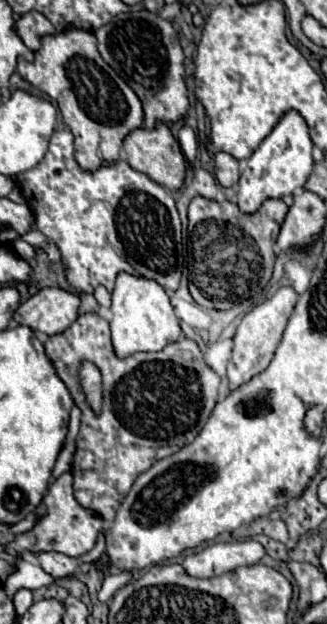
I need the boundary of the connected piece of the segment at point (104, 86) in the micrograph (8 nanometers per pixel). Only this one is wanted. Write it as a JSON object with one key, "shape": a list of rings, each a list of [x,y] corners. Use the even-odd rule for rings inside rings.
{"shape":[[[73,28],[43,36],[33,62],[19,58],[17,72],[57,104],[67,128],[75,136],[77,162],[85,170],[117,160],[123,138],[131,130],[143,126],[143,108],[137,94],[101,58],[93,32]]]}

